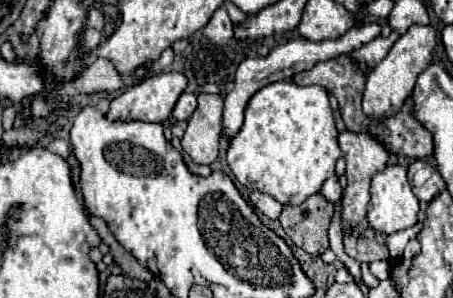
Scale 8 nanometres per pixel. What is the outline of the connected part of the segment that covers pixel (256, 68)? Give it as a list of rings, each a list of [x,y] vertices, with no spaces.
[[[359,22],[355,26],[351,26],[351,30],[347,30],[347,34],[343,34],[343,38],[337,40],[323,40],[323,42],[311,42],[307,38],[297,38],[297,40],[289,40],[287,44],[275,46],[265,58],[245,58],[235,74],[235,88],[227,94],[225,98],[225,112],[223,112],[223,136],[233,138],[239,132],[239,126],[243,124],[243,110],[249,102],[249,98],[261,90],[263,86],[271,84],[271,82],[279,82],[279,80],[291,80],[293,74],[297,72],[305,72],[311,70],[315,64],[337,58],[341,54],[353,52],[361,46],[365,46],[367,42],[375,40],[381,34],[381,24],[379,22]]]

